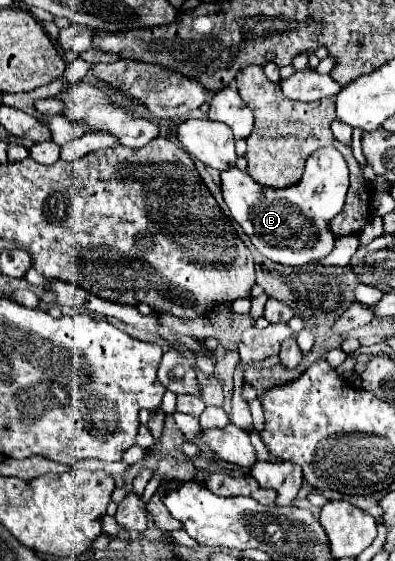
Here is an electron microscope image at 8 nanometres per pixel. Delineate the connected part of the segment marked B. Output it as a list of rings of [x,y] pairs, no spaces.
[[[317,149],[305,165],[303,179],[287,189],[269,189],[259,185],[257,181],[247,175],[247,171],[241,171],[239,167],[233,167],[231,171],[221,173],[221,191],[227,207],[231,209],[231,217],[243,227],[243,231],[251,237],[251,243],[257,247],[261,255],[275,263],[283,265],[305,265],[315,263],[317,259],[323,259],[331,253],[335,235],[331,235],[329,221],[343,209],[343,201],[349,189],[349,171],[343,155],[339,155],[335,149]]]

